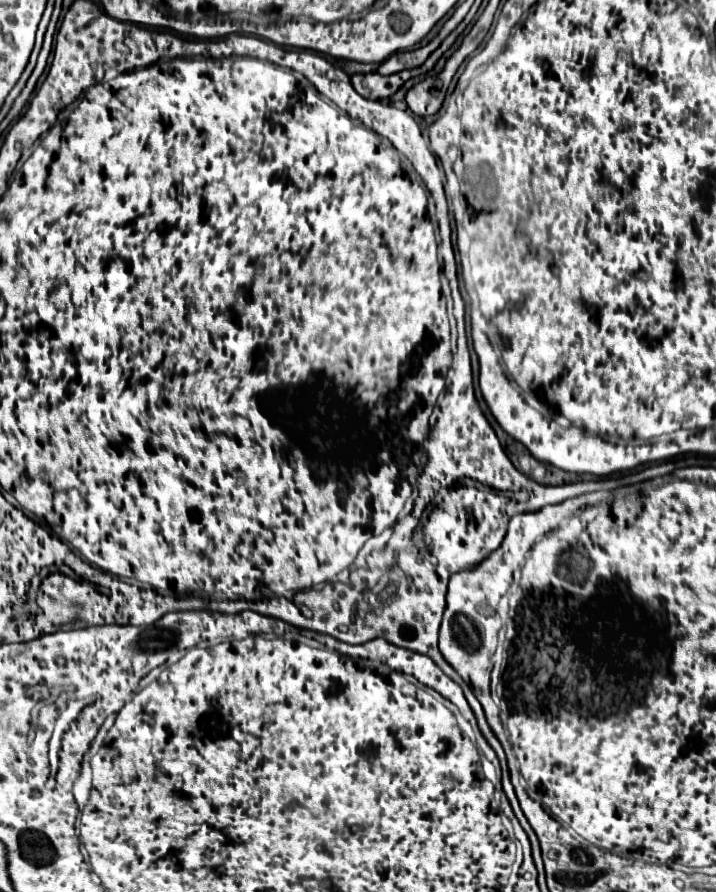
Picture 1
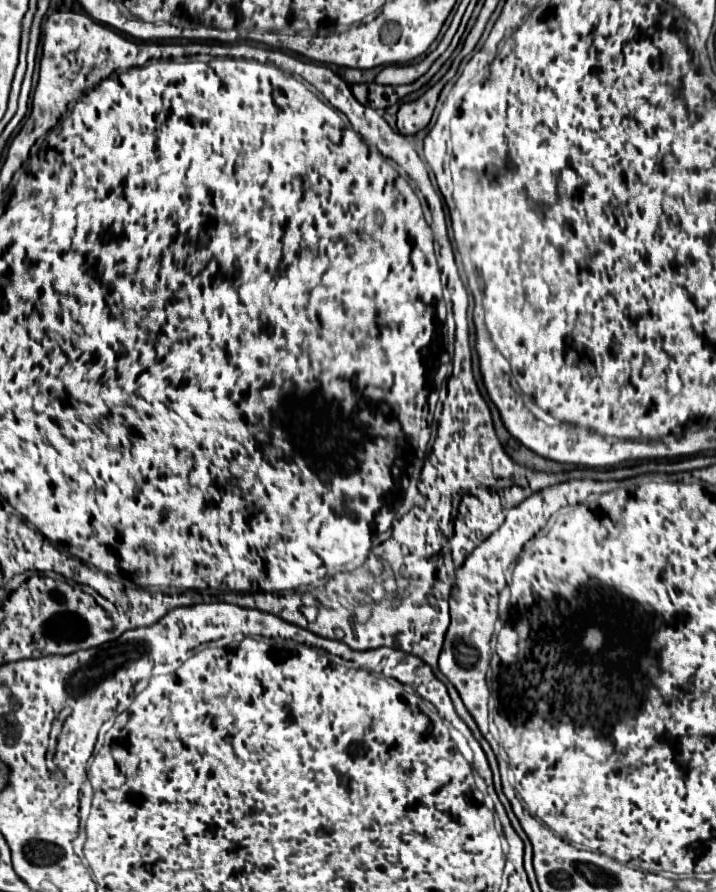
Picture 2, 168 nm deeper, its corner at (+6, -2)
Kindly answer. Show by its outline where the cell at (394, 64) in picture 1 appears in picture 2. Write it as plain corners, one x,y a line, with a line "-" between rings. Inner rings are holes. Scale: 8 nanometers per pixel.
438,52
428,54
420,64
406,64
406,66
386,66
378,76
376,82
384,84
384,86
400,86
400,84
412,84
414,80
418,80
420,76
424,76
428,72
428,68
434,64

